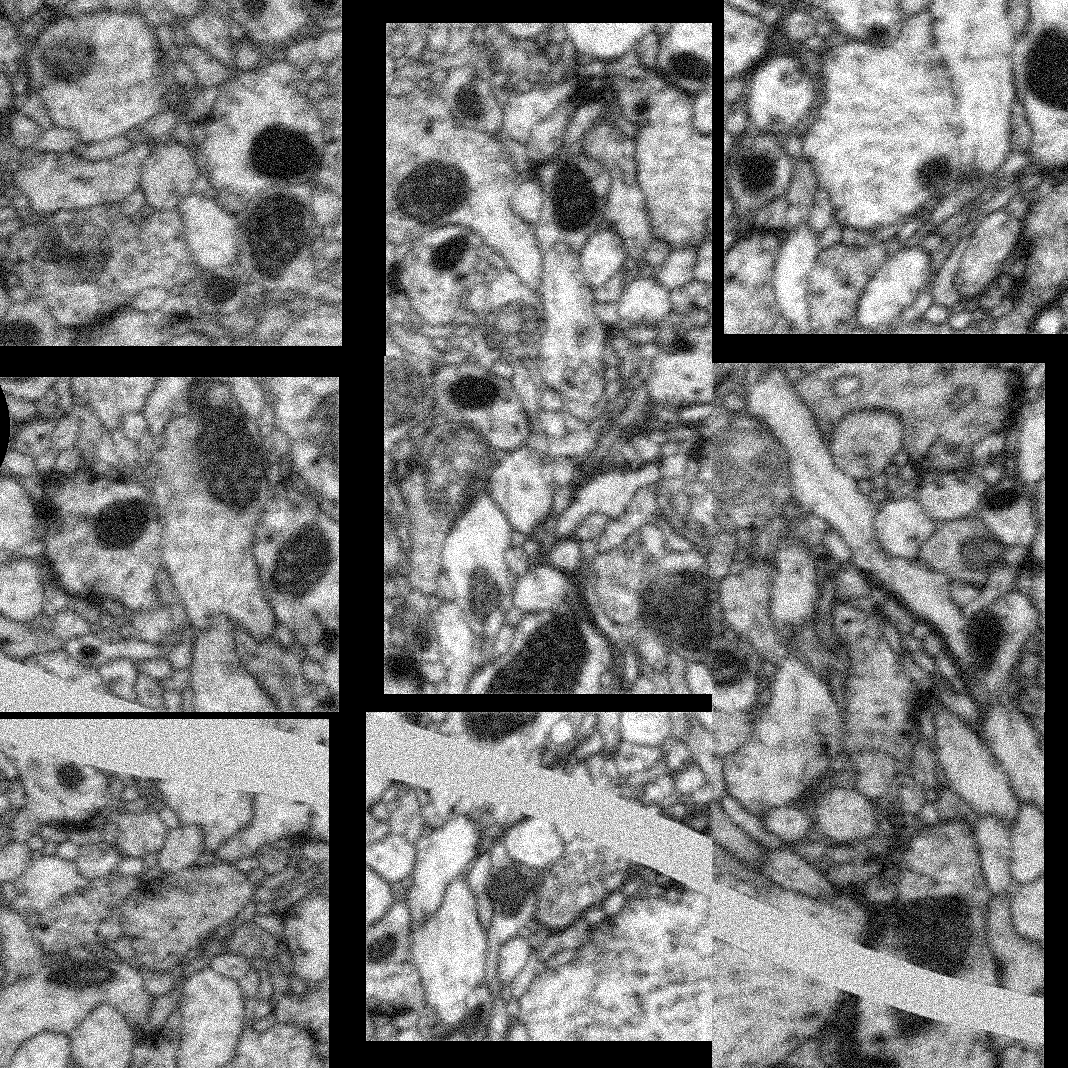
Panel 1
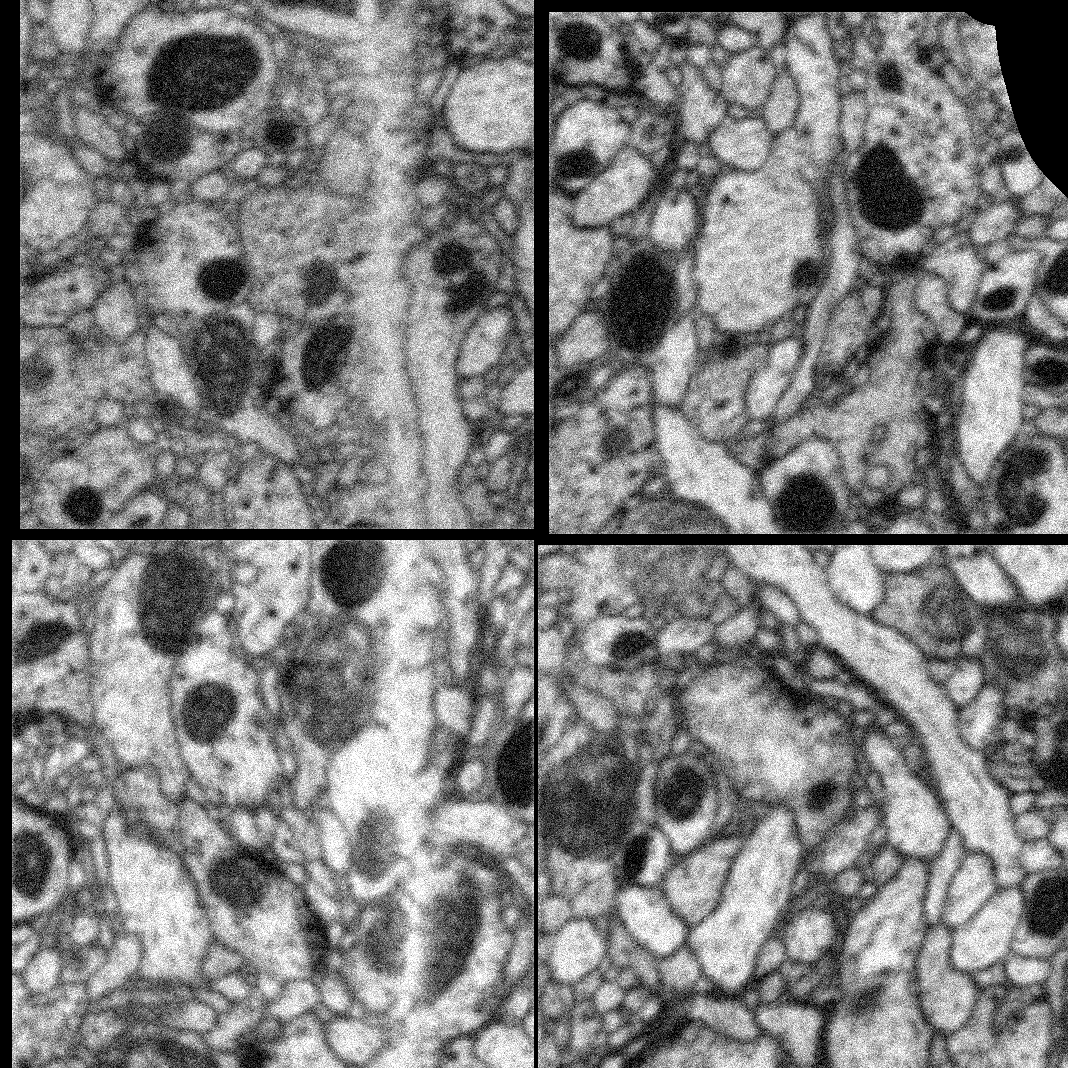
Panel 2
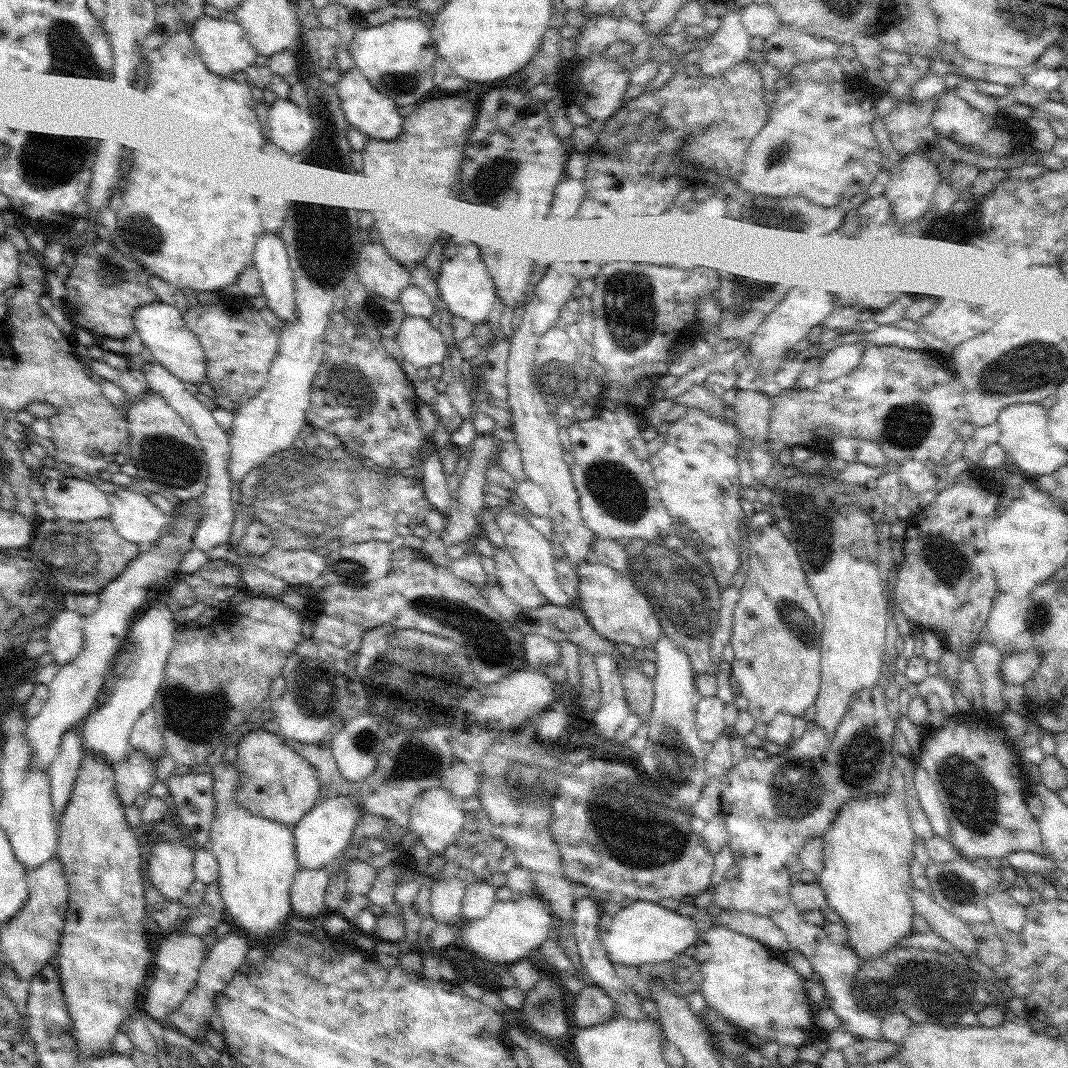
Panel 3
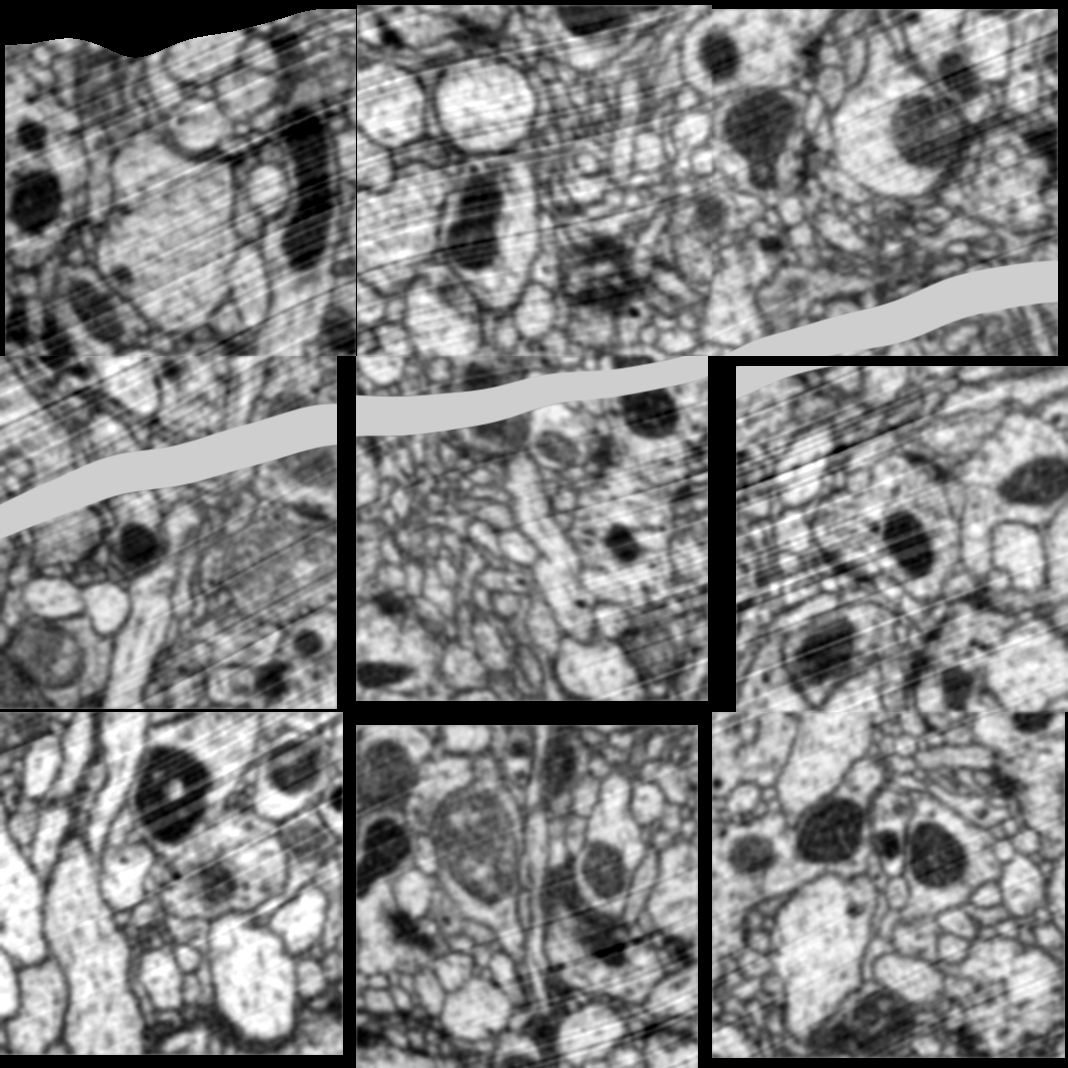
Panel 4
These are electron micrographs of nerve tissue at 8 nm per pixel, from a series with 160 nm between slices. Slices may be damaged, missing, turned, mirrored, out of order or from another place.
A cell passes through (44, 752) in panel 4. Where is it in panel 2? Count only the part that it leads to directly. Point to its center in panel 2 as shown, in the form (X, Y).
(965, 682)

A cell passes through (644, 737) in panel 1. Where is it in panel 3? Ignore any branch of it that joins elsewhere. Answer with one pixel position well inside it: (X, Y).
(437, 818)

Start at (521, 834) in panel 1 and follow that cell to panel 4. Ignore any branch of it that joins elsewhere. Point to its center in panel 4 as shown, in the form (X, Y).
(482, 1009)

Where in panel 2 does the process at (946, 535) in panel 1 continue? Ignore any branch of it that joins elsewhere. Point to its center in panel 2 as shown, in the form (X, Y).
(931, 612)

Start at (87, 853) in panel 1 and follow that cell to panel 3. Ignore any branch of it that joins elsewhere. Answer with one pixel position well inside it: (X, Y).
(1004, 911)

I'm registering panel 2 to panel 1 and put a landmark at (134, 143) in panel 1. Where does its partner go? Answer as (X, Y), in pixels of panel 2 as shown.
(71, 262)

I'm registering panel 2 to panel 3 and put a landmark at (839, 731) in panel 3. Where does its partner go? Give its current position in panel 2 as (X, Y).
(168, 816)

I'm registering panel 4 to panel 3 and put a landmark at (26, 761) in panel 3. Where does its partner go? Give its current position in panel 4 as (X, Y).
(8, 882)

